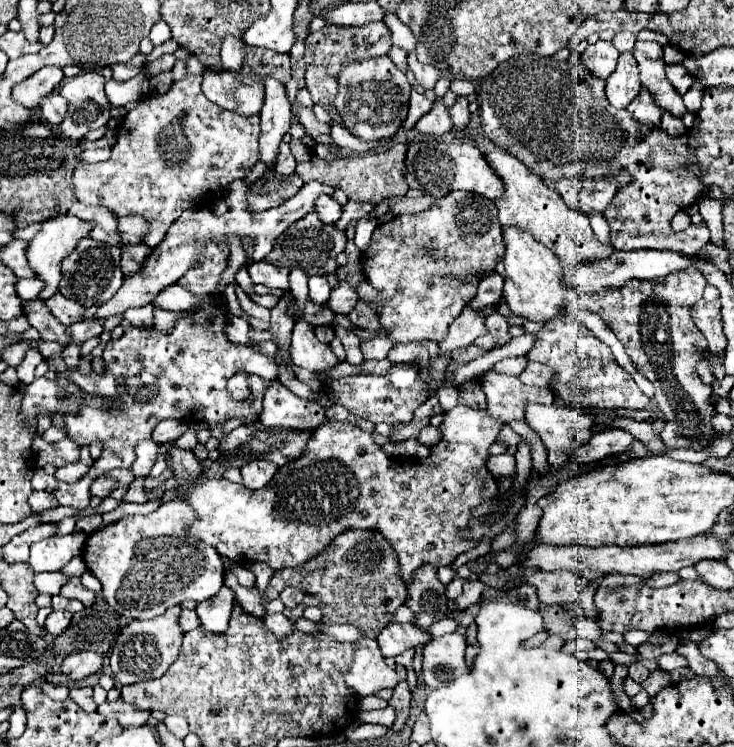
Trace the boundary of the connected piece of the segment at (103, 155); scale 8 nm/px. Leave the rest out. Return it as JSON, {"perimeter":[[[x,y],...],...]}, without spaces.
{"perimeter":[[[110,148],[104,150],[84,150],[82,152],[82,160],[84,162],[104,162],[110,158]]]}

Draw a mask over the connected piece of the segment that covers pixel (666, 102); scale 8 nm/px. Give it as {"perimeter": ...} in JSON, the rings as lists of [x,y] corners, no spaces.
{"perimeter":[[[636,42],[634,50],[632,50],[638,68],[640,68],[640,78],[642,78],[642,86],[652,94],[654,102],[674,114],[676,118],[682,118],[686,114],[686,106],[682,102],[682,96],[674,90],[674,86],[670,86],[666,74],[664,74],[664,60],[662,60],[662,46],[658,46],[656,42]]]}

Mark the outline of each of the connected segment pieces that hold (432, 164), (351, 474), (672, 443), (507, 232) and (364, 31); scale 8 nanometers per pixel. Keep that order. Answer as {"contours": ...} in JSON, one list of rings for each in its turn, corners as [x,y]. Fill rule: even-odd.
{"contours":[[[[420,138],[410,142],[406,154],[406,180],[410,188],[418,188],[434,198],[446,196],[452,190],[468,190],[482,194],[490,200],[504,196],[502,178],[490,168],[488,160],[476,146],[470,144],[444,144],[438,138]]],[[[458,404],[454,410],[446,412],[446,420],[440,428],[444,438],[430,448],[428,458],[398,460],[384,454],[384,450],[372,442],[370,434],[352,422],[330,420],[316,430],[308,444],[308,452],[298,460],[288,462],[288,466],[282,466],[270,484],[260,490],[248,490],[226,478],[196,482],[190,490],[180,490],[178,496],[186,498],[198,512],[198,520],[190,526],[190,534],[214,546],[218,554],[228,556],[232,562],[266,562],[272,570],[280,570],[286,566],[300,566],[306,558],[322,552],[336,534],[342,534],[348,528],[374,528],[394,546],[402,568],[400,574],[406,582],[418,566],[432,564],[434,568],[440,568],[452,564],[458,554],[476,546],[474,542],[462,540],[458,528],[468,526],[474,506],[498,494],[496,482],[486,468],[486,456],[488,448],[498,438],[502,422],[490,418],[488,412]]],[[[694,268],[658,280],[626,284],[608,292],[606,302],[602,302],[604,296],[598,296],[596,302],[598,314],[612,326],[636,370],[656,388],[654,398],[664,412],[660,438],[666,448],[706,450],[718,438],[712,426],[712,418],[718,414],[710,402],[712,386],[694,376],[694,364],[702,358],[700,352],[706,350],[706,338],[692,322],[690,308],[702,298],[704,286],[706,278]],[[688,372],[692,372],[692,376]]],[[[504,228],[504,244],[506,252],[496,264],[496,272],[504,276],[504,300],[510,310],[536,322],[564,316],[568,308],[564,298],[578,298],[578,292],[562,282],[562,266],[554,252],[518,228]]],[[[368,22],[368,24],[356,26],[356,28],[340,28],[340,26],[334,26],[334,24],[326,24],[322,30],[310,32],[308,38],[306,38],[306,50],[314,52],[312,64],[324,66],[328,76],[332,76],[332,78],[338,78],[342,64],[388,54],[390,48],[392,48],[390,30],[384,22]]]]}

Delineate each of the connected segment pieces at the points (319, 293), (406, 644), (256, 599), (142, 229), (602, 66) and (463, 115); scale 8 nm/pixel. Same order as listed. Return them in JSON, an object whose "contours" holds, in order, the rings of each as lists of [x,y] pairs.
{"contours":[[[[310,276],[310,298],[318,304],[326,304],[330,296],[330,286],[324,276]]],[[[392,622],[378,636],[378,646],[380,646],[384,656],[398,656],[408,648],[426,646],[430,640],[432,640],[432,636],[414,624]]],[[[226,570],[226,586],[236,592],[236,600],[240,602],[240,606],[244,608],[244,612],[248,612],[252,616],[258,616],[258,618],[262,618],[266,614],[264,608],[262,608],[262,604],[260,604],[260,600],[262,600],[264,594],[256,586],[254,588],[240,586],[238,580],[236,580],[236,576],[230,570]]],[[[126,216],[126,218],[118,218],[118,226],[120,226],[120,236],[122,240],[126,240],[128,244],[142,244],[144,236],[148,234],[150,226],[142,216]]],[[[598,40],[596,44],[592,44],[592,46],[588,46],[588,48],[584,50],[584,54],[581,55],[581,60],[584,66],[586,66],[596,78],[606,80],[606,78],[614,72],[616,62],[618,62],[618,56],[620,56],[620,52],[612,46],[612,42],[602,42],[602,40]]],[[[460,96],[456,100],[454,106],[448,108],[448,114],[452,118],[452,126],[454,130],[464,130],[470,124],[470,112],[468,112],[468,100],[464,96]]]]}

